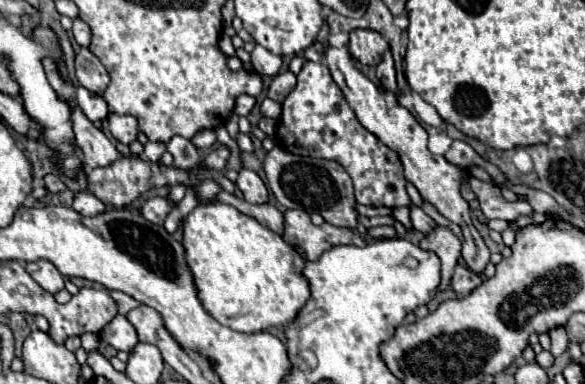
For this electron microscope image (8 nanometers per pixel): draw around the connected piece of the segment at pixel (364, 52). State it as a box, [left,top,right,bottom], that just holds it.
[349,28,389,66]

